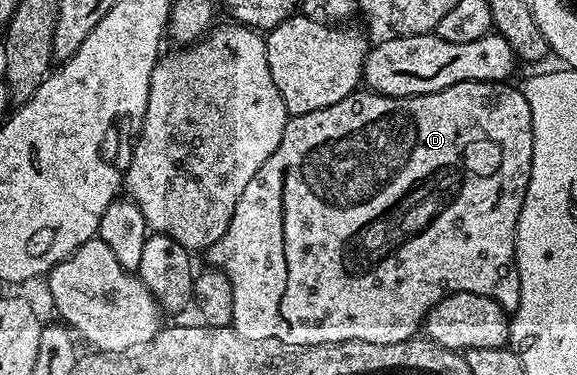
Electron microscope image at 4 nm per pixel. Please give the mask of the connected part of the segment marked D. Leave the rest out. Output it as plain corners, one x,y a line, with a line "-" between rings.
461,81
437,93
409,97
389,97
376,95
370,89
356,89
325,109
290,116
285,133
281,133
281,145
277,145
269,161
253,173
253,181
245,185
245,193
241,201
237,201
229,229
225,229
218,241
205,251
211,262
208,264
223,271
233,285
233,317
241,337
249,341
276,339
285,345
325,345
345,341
393,345
397,341
416,338
432,307
447,295
462,291
496,299
504,311
514,313
521,297
519,270
515,264
515,230
533,161
533,117
522,90
511,85
507,81

